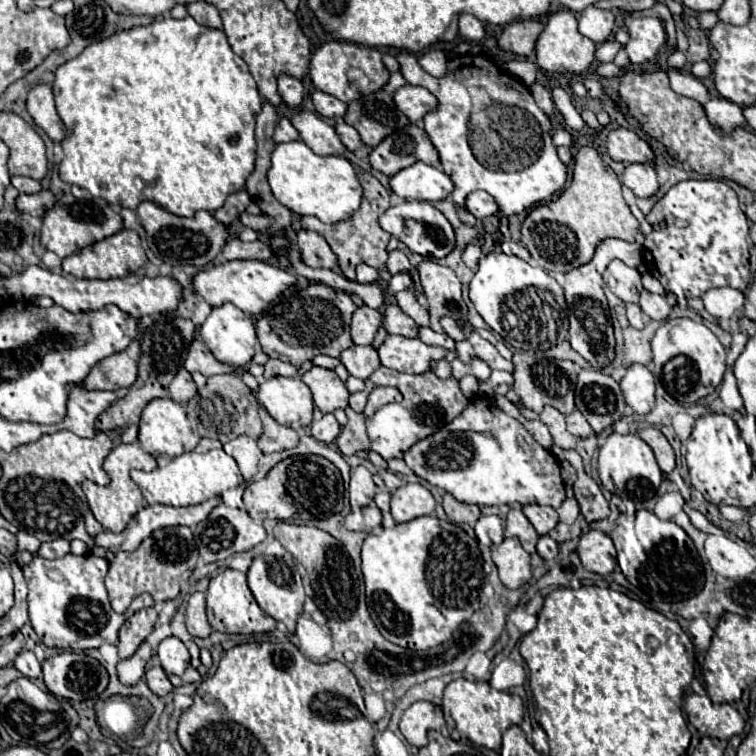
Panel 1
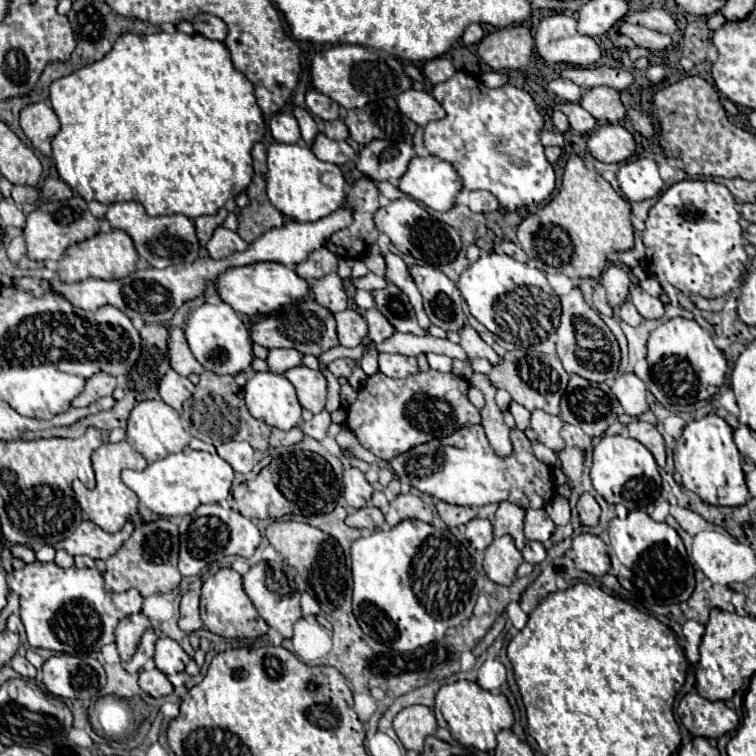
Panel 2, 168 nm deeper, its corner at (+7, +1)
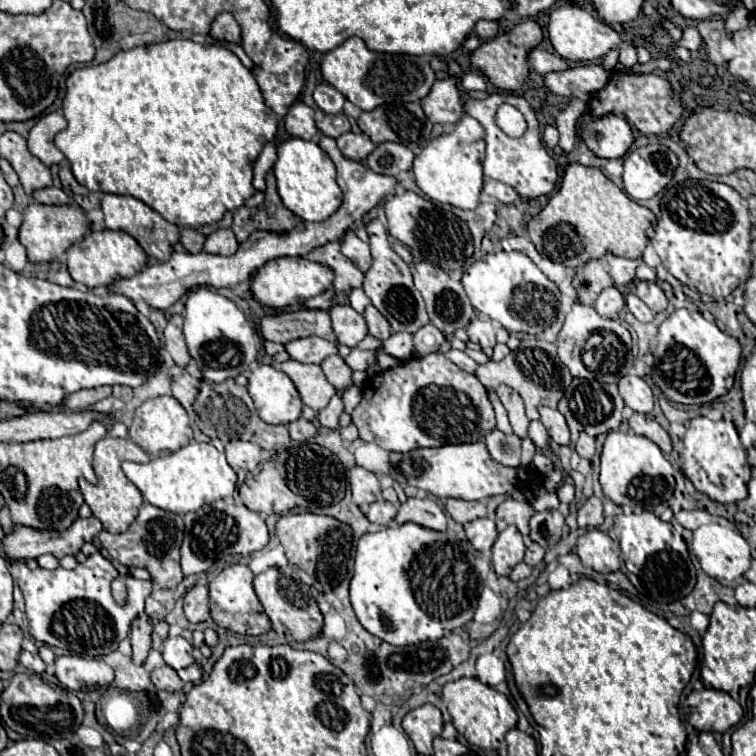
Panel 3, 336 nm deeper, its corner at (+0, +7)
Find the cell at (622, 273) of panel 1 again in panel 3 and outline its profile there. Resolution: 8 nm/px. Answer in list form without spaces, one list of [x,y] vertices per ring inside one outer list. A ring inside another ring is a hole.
[[[616,286],[606,288],[594,302],[594,310],[604,318],[614,318],[624,308],[626,308],[626,302],[624,302],[624,298],[622,298],[622,294],[618,292]]]

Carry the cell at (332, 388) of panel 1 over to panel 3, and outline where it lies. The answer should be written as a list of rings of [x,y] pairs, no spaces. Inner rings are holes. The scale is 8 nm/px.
[[[286,360],[280,364],[280,370],[294,382],[300,398],[306,406],[322,410],[326,402],[336,394],[334,386],[326,382],[322,368],[318,364],[302,364],[298,360]]]

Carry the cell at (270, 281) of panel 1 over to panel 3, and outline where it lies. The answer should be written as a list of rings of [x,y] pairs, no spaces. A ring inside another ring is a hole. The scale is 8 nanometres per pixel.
[[[274,258],[270,262],[266,262],[256,278],[252,280],[252,294],[254,298],[262,304],[262,306],[270,306],[270,308],[286,308],[286,306],[296,306],[302,300],[308,300],[312,296],[324,294],[326,290],[332,288],[332,280],[334,280],[334,272],[332,268],[318,264],[318,262],[310,262],[306,258]]]

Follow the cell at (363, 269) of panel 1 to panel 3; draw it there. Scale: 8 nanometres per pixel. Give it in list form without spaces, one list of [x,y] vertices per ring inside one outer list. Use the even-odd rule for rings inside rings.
[[[346,230],[340,238],[340,246],[342,246],[342,254],[346,258],[352,260],[352,264],[356,268],[360,268],[362,272],[366,272],[370,268],[370,248],[366,242],[362,242],[354,230]]]

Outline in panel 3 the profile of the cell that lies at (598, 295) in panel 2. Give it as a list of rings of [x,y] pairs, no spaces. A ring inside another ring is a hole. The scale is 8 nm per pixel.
[[[588,260],[584,266],[576,270],[572,286],[576,290],[578,302],[584,306],[592,306],[594,298],[598,298],[598,294],[604,288],[614,286],[614,282],[606,272],[604,260]]]

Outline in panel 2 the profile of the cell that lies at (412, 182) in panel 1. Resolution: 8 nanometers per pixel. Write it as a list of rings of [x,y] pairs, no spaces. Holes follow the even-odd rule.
[[[417,156],[399,178],[399,190],[429,208],[443,212],[453,206],[453,198],[461,190],[461,184],[451,164],[435,160],[433,156]]]

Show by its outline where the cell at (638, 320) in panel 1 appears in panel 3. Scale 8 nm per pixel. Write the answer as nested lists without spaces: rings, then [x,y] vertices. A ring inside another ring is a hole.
[[[636,294],[626,296],[626,306],[636,316],[636,320],[640,320],[640,322],[652,322],[654,320],[654,312]]]

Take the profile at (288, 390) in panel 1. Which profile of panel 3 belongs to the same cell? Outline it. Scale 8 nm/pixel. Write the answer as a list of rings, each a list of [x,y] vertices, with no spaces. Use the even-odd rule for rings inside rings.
[[[258,366],[248,376],[248,394],[258,416],[268,424],[290,424],[300,418],[302,400],[296,386],[274,366]]]

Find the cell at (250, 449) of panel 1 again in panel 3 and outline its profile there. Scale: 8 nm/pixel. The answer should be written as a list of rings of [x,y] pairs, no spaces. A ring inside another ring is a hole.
[[[230,440],[226,444],[226,458],[234,470],[256,470],[262,460],[262,448],[254,446],[252,442]]]

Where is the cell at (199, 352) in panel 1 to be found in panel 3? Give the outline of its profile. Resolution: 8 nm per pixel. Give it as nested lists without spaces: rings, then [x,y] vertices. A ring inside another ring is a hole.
[[[178,314],[170,316],[168,326],[164,328],[164,348],[170,352],[178,366],[186,366],[192,358],[186,350],[186,340],[182,334],[182,318]]]

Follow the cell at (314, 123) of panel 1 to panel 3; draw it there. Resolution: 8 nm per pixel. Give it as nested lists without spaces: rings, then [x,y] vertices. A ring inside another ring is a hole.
[[[354,132],[340,136],[336,142],[338,142],[340,152],[342,152],[346,158],[356,160],[356,162],[364,162],[364,160],[368,158],[368,154],[376,148],[376,144],[374,144],[372,140],[360,136],[360,134],[354,134]]]

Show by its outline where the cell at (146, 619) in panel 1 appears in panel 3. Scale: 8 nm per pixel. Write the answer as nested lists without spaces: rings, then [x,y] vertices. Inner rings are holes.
[[[142,614],[132,622],[132,632],[130,632],[130,640],[132,640],[132,660],[142,666],[152,650],[152,620],[150,616]]]

